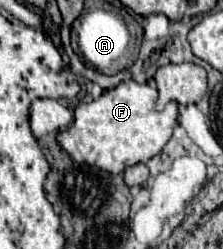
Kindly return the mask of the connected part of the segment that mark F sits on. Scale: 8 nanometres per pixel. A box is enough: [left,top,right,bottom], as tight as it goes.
[56,79,178,175]

